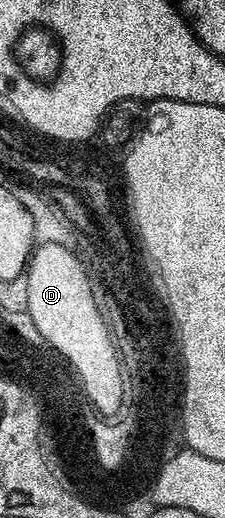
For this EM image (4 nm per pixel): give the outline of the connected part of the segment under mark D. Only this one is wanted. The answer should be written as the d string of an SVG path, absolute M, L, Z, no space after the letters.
M38 244L33 249L28 261L28 271L25 273L28 284L27 312L40 330L40 334L55 348L68 363L77 366L81 376L86 376L86 389L89 389L96 380L102 380L110 368L115 368L114 352L110 352L110 340L106 340L106 328L102 328L102 320L98 320L96 302L93 300L92 290L89 289L88 278L81 262L73 251L64 250L64 246L55 244Z

